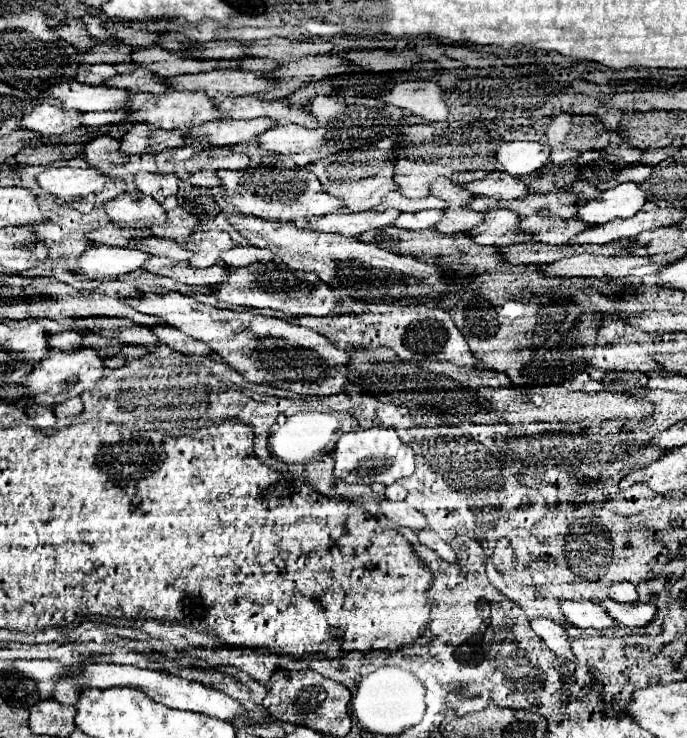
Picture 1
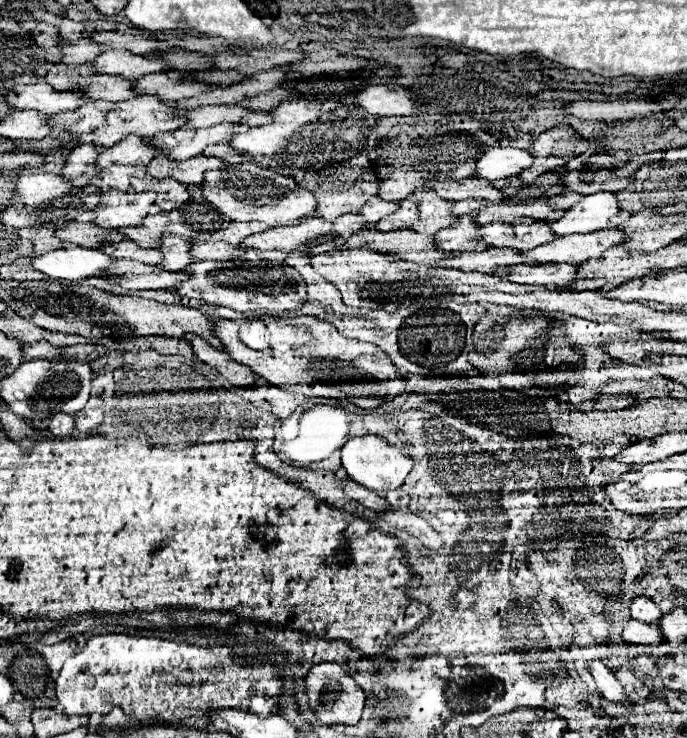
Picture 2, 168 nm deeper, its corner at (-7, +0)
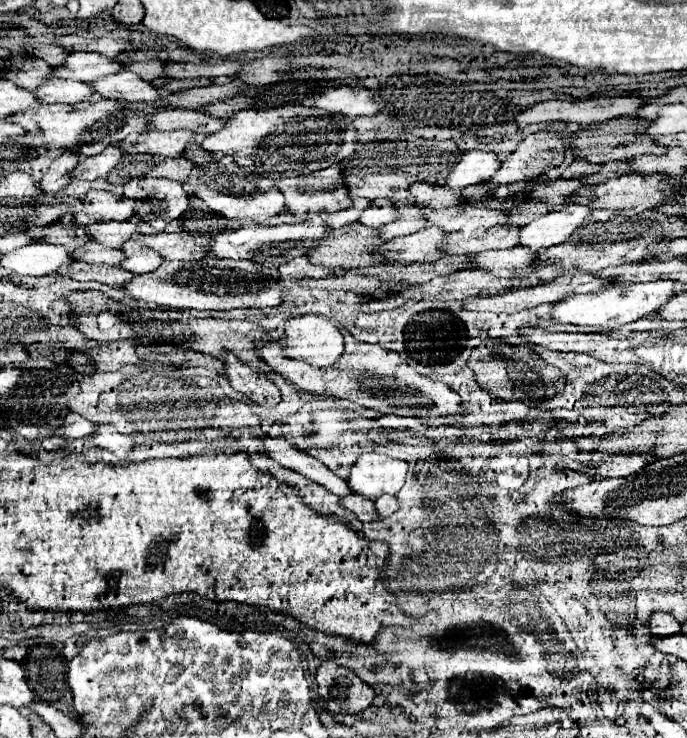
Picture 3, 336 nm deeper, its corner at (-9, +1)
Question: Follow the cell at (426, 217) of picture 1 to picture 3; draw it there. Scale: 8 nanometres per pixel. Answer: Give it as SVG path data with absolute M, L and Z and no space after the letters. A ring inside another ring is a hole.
M370 205L362 215L360 215L360 223L372 229L384 227L386 223L392 223L394 219L398 219L398 207L396 205L384 205L384 207L376 207Z

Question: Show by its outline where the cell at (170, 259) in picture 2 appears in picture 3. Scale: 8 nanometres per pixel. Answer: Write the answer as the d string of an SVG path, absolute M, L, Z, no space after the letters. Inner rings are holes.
M128 241L124 243L122 249L126 251L126 261L122 265L122 269L126 271L150 273L150 271L156 271L164 263L164 257L158 251L146 245L138 245L138 241Z

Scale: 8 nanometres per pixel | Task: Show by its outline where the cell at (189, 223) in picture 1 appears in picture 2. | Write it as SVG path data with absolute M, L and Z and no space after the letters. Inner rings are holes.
M156 214L148 216L142 220L140 226L130 226L130 228L120 228L118 232L136 242L138 246L154 246L156 240L164 234L164 226L168 222L168 214Z

